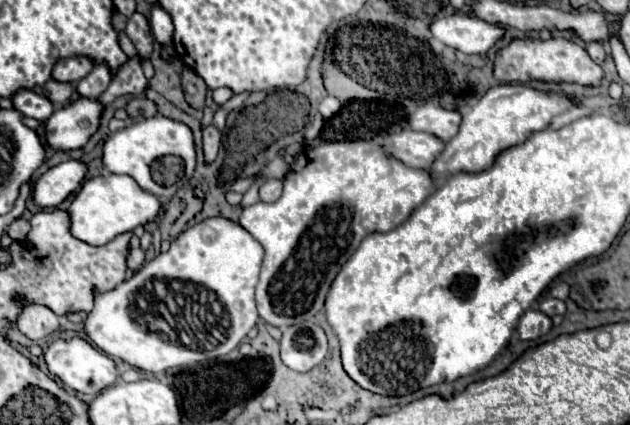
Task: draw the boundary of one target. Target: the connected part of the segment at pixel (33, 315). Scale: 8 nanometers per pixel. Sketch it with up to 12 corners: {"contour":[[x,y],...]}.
{"contour":[[42,305],[18,317],[18,329],[32,341],[58,331],[58,317]]}

